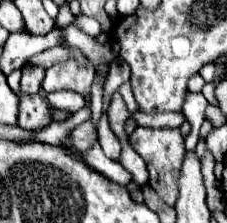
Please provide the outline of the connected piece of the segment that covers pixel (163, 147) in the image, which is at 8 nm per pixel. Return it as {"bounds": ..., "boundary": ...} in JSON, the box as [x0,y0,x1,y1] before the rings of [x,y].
{"bounds":[130,127,186,207],"boundary":[[[138,127],[130,135],[130,145],[146,161],[152,189],[164,199],[166,205],[174,207],[174,203],[178,199],[178,179],[174,179],[174,177],[182,169],[182,159],[186,155],[184,137],[180,135],[180,129],[166,129],[166,127],[164,129],[146,129],[146,127]]]}

